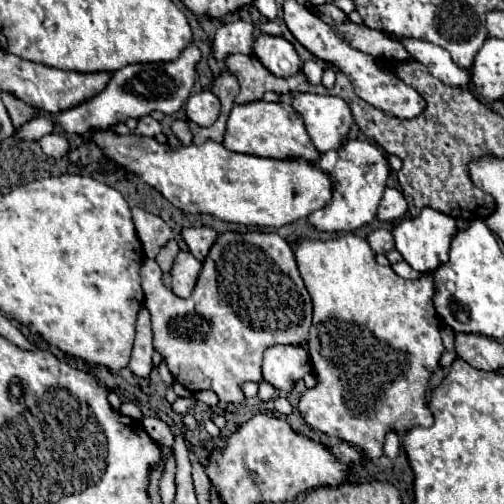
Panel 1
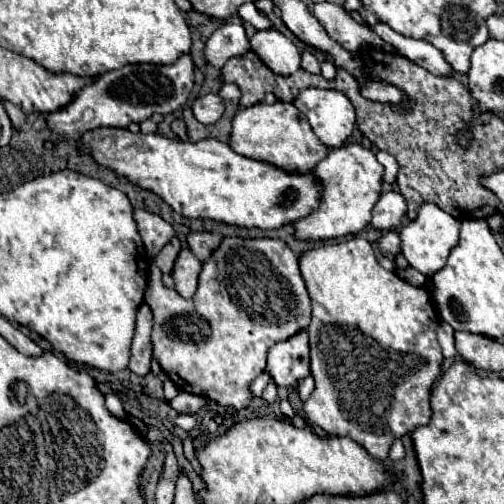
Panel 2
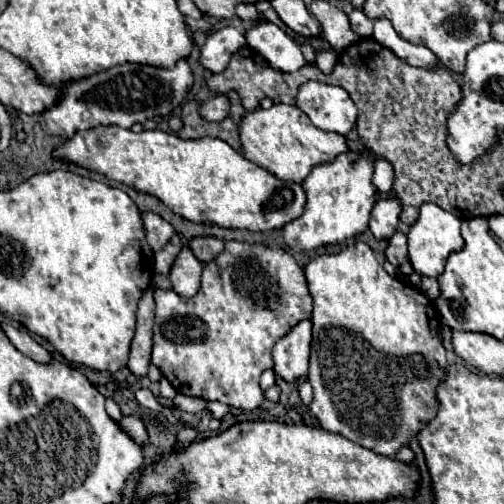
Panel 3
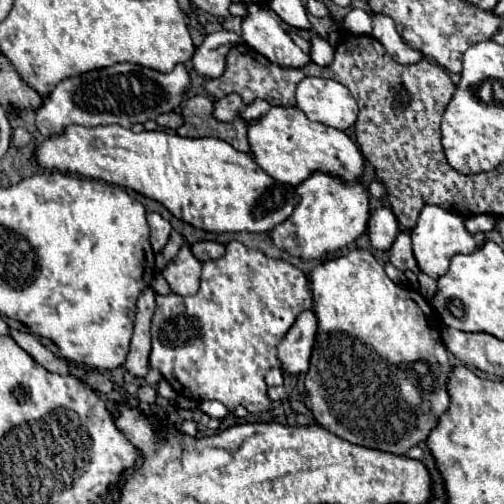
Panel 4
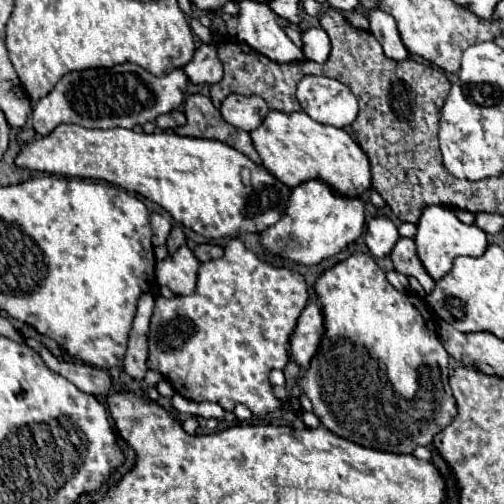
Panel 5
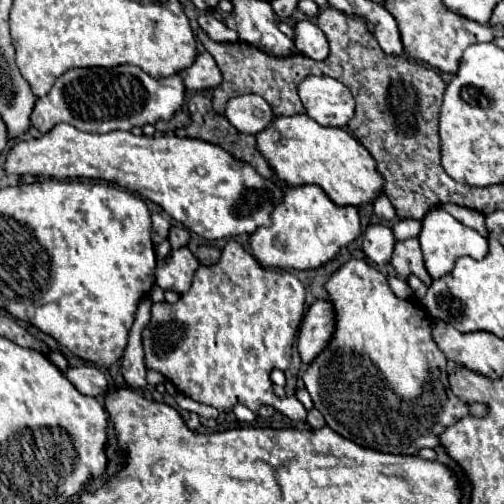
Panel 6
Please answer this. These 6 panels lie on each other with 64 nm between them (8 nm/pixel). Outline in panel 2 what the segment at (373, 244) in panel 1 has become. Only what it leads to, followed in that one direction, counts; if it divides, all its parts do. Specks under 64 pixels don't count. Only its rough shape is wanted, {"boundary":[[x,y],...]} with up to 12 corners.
{"boundary":[[398,232],[382,234],[378,246],[394,260],[400,254]]}

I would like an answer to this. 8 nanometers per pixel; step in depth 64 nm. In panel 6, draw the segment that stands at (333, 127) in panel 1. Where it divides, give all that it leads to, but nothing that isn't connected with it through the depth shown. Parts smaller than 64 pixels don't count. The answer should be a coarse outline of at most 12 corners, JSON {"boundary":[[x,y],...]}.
{"boundary":[[308,76],[298,94],[312,120],[342,128],[354,116],[348,88]]}

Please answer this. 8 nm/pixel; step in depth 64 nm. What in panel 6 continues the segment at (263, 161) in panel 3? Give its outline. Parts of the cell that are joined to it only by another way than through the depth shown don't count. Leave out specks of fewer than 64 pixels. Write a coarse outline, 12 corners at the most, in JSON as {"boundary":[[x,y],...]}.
{"boundary":[[306,114],[256,136],[280,180],[336,206],[384,192],[372,154]]}

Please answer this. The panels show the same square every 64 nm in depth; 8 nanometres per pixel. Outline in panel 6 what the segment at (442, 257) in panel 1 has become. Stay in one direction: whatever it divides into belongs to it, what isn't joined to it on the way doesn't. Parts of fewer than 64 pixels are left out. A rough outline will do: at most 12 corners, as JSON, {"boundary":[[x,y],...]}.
{"boundary":[[442,208],[422,220],[420,246],[430,278],[460,256],[488,254],[488,240]]}

